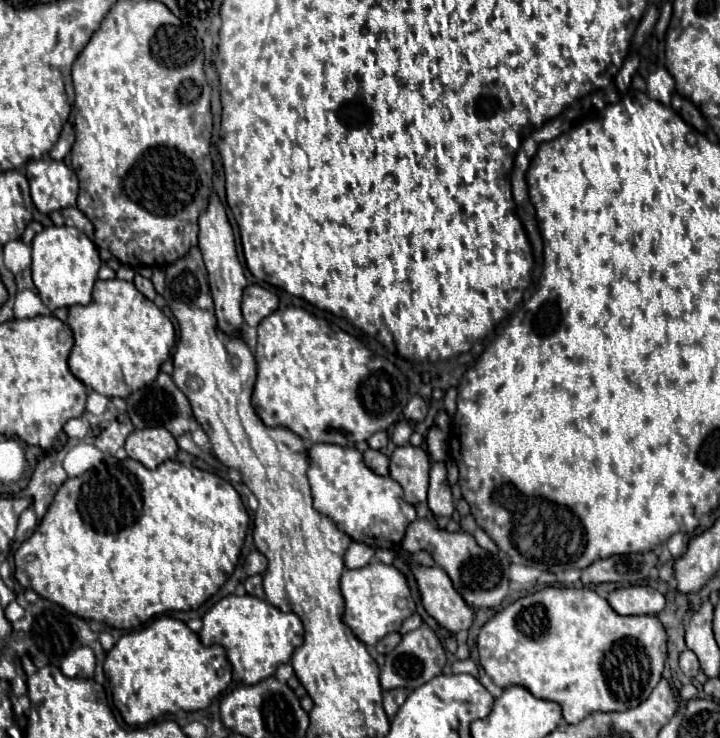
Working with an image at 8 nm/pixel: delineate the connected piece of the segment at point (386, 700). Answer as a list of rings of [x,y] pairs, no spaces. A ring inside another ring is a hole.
[[[395,688],[395,690],[389,690],[383,694],[383,708],[385,708],[385,714],[389,720],[393,720],[393,716],[397,714],[397,708],[405,702],[405,698],[407,698],[405,688]]]

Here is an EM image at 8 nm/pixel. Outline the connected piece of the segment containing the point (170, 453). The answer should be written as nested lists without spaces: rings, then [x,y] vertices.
[[[143,428],[129,434],[125,450],[129,458],[153,470],[165,460],[175,460],[179,448],[171,432],[167,432],[165,428]]]

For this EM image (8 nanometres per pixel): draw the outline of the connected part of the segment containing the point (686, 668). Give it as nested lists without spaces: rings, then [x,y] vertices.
[[[685,648],[685,650],[681,652],[679,666],[681,666],[681,670],[683,670],[683,674],[685,674],[687,678],[695,678],[697,672],[699,672],[699,660],[697,660],[697,656],[695,656],[689,648]]]

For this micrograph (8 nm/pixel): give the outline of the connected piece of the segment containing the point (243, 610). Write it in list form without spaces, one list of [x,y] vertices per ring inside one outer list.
[[[229,594],[225,598],[221,598],[203,616],[203,628],[199,632],[199,640],[205,646],[211,646],[211,644],[223,646],[225,652],[227,652],[227,656],[229,656],[229,662],[233,666],[233,672],[239,676],[239,680],[245,682],[245,684],[257,684],[257,682],[273,676],[275,670],[277,670],[277,666],[289,662],[293,650],[303,644],[303,624],[301,624],[301,620],[299,620],[297,614],[293,614],[293,612],[281,612],[279,608],[275,608],[273,604],[269,604],[267,600],[259,600],[257,596],[249,596],[249,594],[245,594],[245,596]]]

